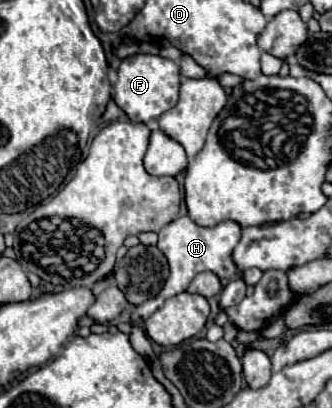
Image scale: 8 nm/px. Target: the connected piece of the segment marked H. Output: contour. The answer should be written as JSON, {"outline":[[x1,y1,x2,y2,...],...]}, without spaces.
{"outline":[[180,217,172,221,170,225,166,225,158,233,158,247,168,259,170,277,166,279,162,291,154,299,148,299,146,303,132,307,132,313,130,313,132,323,140,323,148,319,168,297,174,297,186,291,186,283,190,283,202,271,212,271,216,275,234,275,236,265,232,261,232,249,238,245,238,239,240,239,240,227,234,221,222,221,216,227,198,227,190,217]]}

